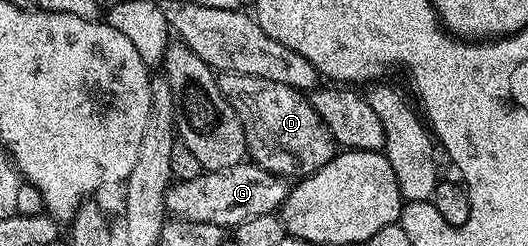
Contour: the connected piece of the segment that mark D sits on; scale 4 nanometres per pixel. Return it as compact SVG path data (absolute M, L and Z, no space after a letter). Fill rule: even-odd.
M218 72L217 77L218 89L222 92L222 97L240 118L246 139L246 150L253 163L274 176L301 178L311 176L317 168L323 168L328 161L334 159L336 141L326 128L326 123L319 118L313 103L301 91L292 86L282 85L280 82L272 82L267 78L252 77L248 74Z

